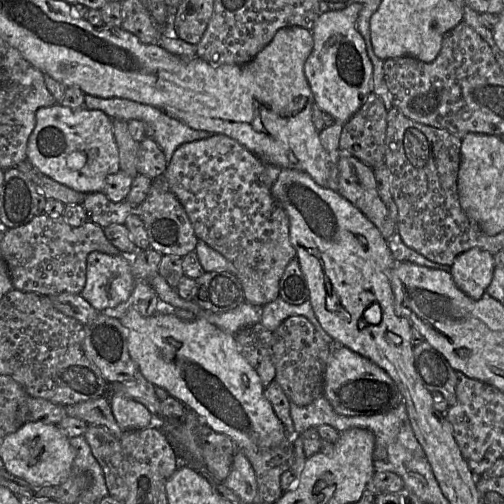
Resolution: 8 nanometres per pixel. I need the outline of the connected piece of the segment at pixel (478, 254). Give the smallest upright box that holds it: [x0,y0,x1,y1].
[451,248,495,300]

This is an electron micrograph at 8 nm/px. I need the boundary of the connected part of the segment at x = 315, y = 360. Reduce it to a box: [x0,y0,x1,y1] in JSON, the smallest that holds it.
[273,316,330,406]

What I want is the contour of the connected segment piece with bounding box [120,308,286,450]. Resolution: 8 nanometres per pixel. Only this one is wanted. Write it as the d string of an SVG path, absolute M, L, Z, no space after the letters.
M129 308L120 321L129 332L129 354L139 372L155 387L165 389L186 408L192 409L211 429L228 436L237 449L271 448L286 439L285 427L264 396L265 387L240 352L234 335L220 330L203 317L192 321L181 320L173 313L144 317L133 308Z

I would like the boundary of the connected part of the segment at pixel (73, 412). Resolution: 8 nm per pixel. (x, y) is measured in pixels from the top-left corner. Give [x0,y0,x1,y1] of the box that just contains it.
[65,396,124,439]

